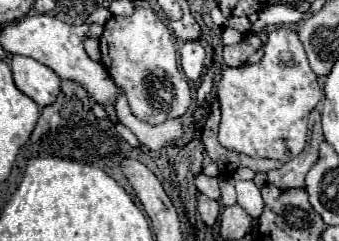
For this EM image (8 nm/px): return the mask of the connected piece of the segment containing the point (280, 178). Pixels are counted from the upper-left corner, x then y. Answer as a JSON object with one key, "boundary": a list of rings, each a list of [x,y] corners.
{"boundary":[[[317,110],[311,112],[309,120],[313,122],[311,126],[311,144],[307,150],[307,156],[297,156],[289,162],[285,162],[279,170],[271,170],[267,174],[267,182],[277,186],[279,190],[291,190],[291,188],[305,188],[305,174],[309,168],[317,162],[319,158],[319,144],[323,142],[323,132],[321,132],[321,116]]]}

